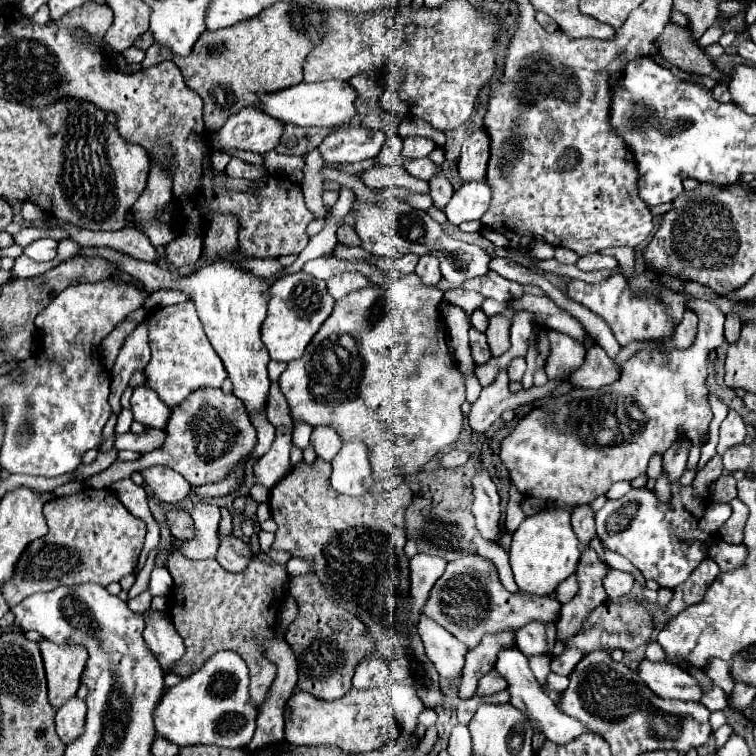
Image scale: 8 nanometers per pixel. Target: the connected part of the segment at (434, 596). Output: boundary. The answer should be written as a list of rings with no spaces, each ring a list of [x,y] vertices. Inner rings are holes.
[[[479,556],[473,560],[459,560],[457,572],[459,576],[455,580],[449,580],[447,564],[443,576],[435,582],[421,614],[447,628],[447,632],[451,632],[455,638],[459,638],[459,642],[463,642],[469,648],[475,648],[481,636],[487,632],[515,630],[523,624],[529,624],[531,620],[539,620],[543,624],[559,620],[561,604],[557,600],[553,600],[551,596],[535,596],[525,592],[509,594],[499,582],[495,566],[489,560],[481,560]]]

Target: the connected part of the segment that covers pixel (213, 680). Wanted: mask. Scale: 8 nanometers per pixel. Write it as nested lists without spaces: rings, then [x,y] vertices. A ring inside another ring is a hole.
[[[223,650],[213,654],[201,670],[183,678],[177,686],[167,688],[157,710],[155,710],[155,728],[157,734],[171,740],[177,746],[195,746],[195,744],[217,744],[223,748],[245,748],[251,742],[255,732],[257,710],[249,698],[249,670],[239,654]]]

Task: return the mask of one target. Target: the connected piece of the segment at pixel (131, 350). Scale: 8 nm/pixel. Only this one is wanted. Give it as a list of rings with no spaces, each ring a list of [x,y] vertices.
[[[139,324],[139,328],[129,334],[129,338],[125,340],[115,366],[111,370],[111,396],[109,396],[109,404],[111,404],[111,412],[119,414],[121,406],[119,406],[119,398],[125,392],[125,388],[129,386],[129,378],[133,376],[133,372],[137,370],[145,370],[147,362],[149,362],[149,338],[147,338],[147,324]]]

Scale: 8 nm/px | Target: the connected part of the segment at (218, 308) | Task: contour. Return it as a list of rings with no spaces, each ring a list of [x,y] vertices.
[[[81,248],[79,254],[85,258],[107,258],[113,266],[117,266],[117,270],[139,280],[147,292],[171,288],[171,290],[183,290],[191,294],[191,300],[195,302],[199,318],[205,326],[205,334],[209,336],[211,346],[223,360],[229,380],[233,382],[233,394],[245,404],[249,414],[265,410],[271,380],[267,376],[269,352],[261,342],[261,324],[265,320],[267,298],[269,298],[267,296],[269,284],[265,284],[263,278],[257,278],[241,270],[235,264],[235,256],[215,260],[213,264],[203,266],[197,274],[179,276],[179,274],[169,274],[161,270],[157,264],[139,262],[111,248]]]

